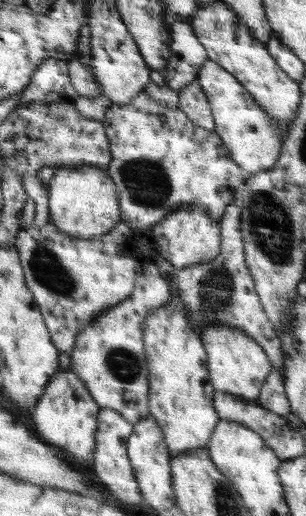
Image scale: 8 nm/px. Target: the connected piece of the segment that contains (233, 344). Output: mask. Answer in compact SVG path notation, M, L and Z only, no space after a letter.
M222 323L207 325L201 335L207 347L211 386L242 400L257 400L272 369L270 357L264 347L256 343L245 331Z

